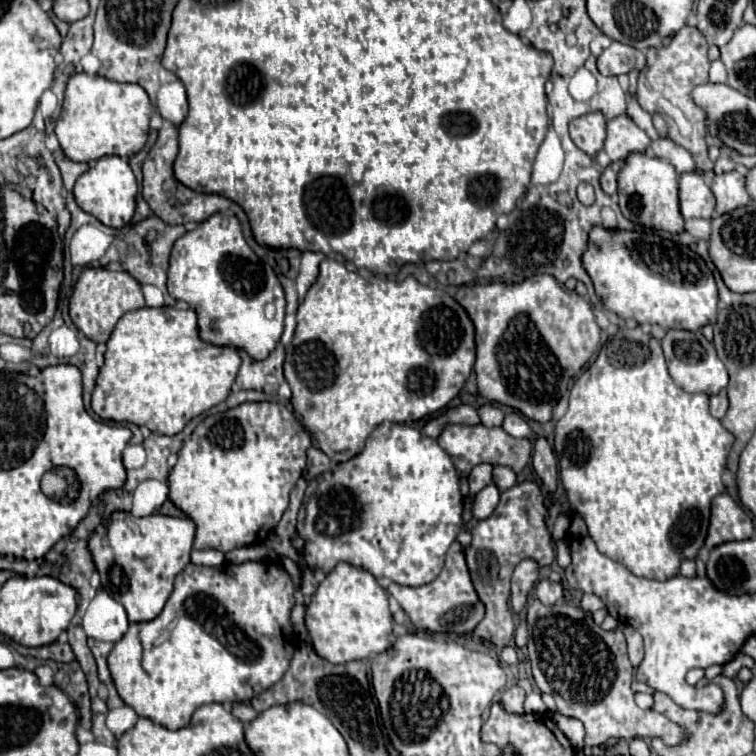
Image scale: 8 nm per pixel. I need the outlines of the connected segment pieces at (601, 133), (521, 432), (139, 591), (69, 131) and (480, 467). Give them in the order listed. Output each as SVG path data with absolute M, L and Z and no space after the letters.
M591 112L571 120L569 124L571 140L579 150L589 156L595 156L603 148L605 140L605 118L601 112Z
M513 412L509 416L505 416L503 428L513 438L533 438L533 430L529 428L526 418L519 413Z
M117 510L93 530L87 548L101 576L103 590L125 606L129 622L147 622L159 616L173 590L173 578L189 564L193 538L195 524L191 518L161 514L137 518Z
M81 72L67 82L55 134L61 150L73 162L95 162L107 154L129 158L145 146L151 114L151 100L139 84L119 84L99 74Z
M477 464L477 468L473 468L473 472L469 474L471 494L479 492L481 488L485 488L491 482L493 482L493 464Z

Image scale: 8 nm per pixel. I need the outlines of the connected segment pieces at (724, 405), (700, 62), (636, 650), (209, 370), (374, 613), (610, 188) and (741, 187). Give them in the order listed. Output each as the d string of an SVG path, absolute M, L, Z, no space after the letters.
M719 392L715 396L711 396L711 414L715 418L723 418L725 412L729 408L729 400L727 400L727 394L725 392Z
M683 26L671 40L671 44L663 48L649 48L647 52L647 66L639 74L639 86L637 86L637 98L641 108L645 108L651 114L663 114L659 108L659 100L665 98L669 100L675 108L683 112L687 118L687 132L679 130L679 126L669 118L669 138L673 138L677 144L687 148L697 164L697 170L711 170L713 162L707 158L707 142L705 142L705 112L695 106L691 100L691 90L697 84L707 82L707 72L709 72L709 58L707 58L707 40L701 36L697 28Z
M625 626L625 636L627 636L627 644L629 644L629 660L637 668L643 660L643 638L631 626Z
M191 308L131 310L119 318L107 340L105 364L97 376L91 408L103 420L147 426L151 432L173 436L191 418L229 396L239 364L237 348L219 348L199 338L197 316Z
M341 562L325 576L311 596L311 602L305 608L305 626L315 652L331 664L371 658L385 652L391 642L393 618L387 592L377 584L377 578L371 572Z
M617 160L617 162L609 164L609 166L603 170L603 174L601 174L601 188L603 188L603 192L609 194L609 196L615 196L615 194L617 194L617 172L619 172L621 166L623 166L623 162Z
M737 170L715 176L711 182L711 192L717 200L717 206L715 206L717 214L731 212L735 208L747 206L749 202L749 194L745 190L745 176L739 174Z

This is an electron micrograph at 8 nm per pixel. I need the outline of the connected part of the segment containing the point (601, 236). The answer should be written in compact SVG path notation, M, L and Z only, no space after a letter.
M595 224L589 232L587 250L583 252L583 268L593 280L595 294L603 306L625 320L635 320L637 324L659 324L665 330L699 330L709 322L713 324L717 318L717 286L705 260L691 248L661 238L653 230L609 230L601 224Z

